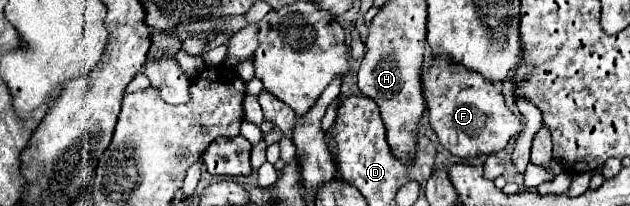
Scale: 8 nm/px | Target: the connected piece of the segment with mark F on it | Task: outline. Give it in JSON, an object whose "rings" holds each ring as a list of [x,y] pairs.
{"rings":[[[425,55],[421,85],[427,99],[429,123],[441,145],[457,157],[477,157],[501,151],[521,131],[521,121],[507,109],[501,91],[483,75],[453,63],[447,55]]]}

